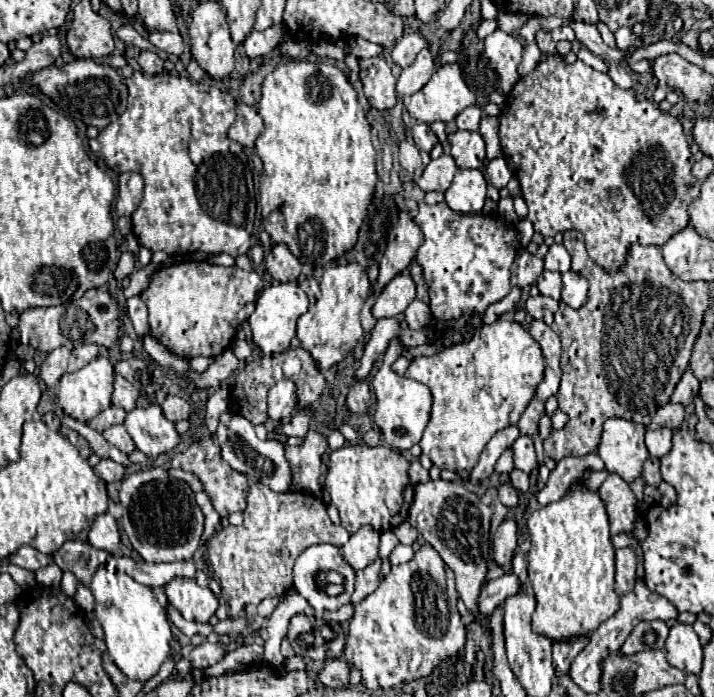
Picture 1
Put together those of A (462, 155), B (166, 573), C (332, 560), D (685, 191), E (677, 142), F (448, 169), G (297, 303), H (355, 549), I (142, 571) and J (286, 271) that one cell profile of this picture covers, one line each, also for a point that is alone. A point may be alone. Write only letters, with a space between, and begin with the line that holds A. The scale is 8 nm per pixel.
A
B I
C
D E
F
G
H
J

